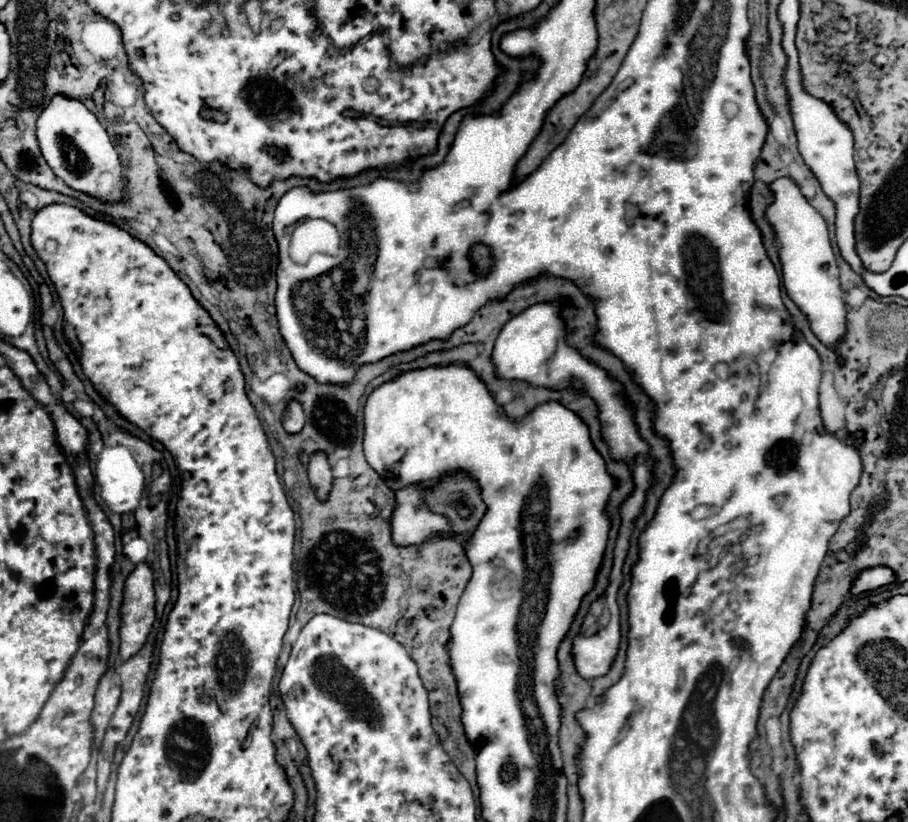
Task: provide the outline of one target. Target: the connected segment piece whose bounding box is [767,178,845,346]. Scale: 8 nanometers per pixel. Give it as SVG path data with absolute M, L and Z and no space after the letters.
M779 178L771 184L771 190L775 194L775 202L767 210L767 220L771 222L781 244L779 258L783 266L783 284L791 300L803 310L803 314L807 314L815 336L823 344L833 346L845 334L845 304L827 224L819 212L803 198L793 180Z

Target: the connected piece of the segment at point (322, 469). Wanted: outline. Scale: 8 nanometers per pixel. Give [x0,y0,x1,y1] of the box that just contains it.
[307,452,333,500]

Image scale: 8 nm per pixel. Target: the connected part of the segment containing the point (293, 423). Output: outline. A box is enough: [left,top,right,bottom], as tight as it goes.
[283,400,305,432]

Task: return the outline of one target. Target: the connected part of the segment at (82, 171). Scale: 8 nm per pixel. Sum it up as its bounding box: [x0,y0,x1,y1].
[37,94,123,202]

